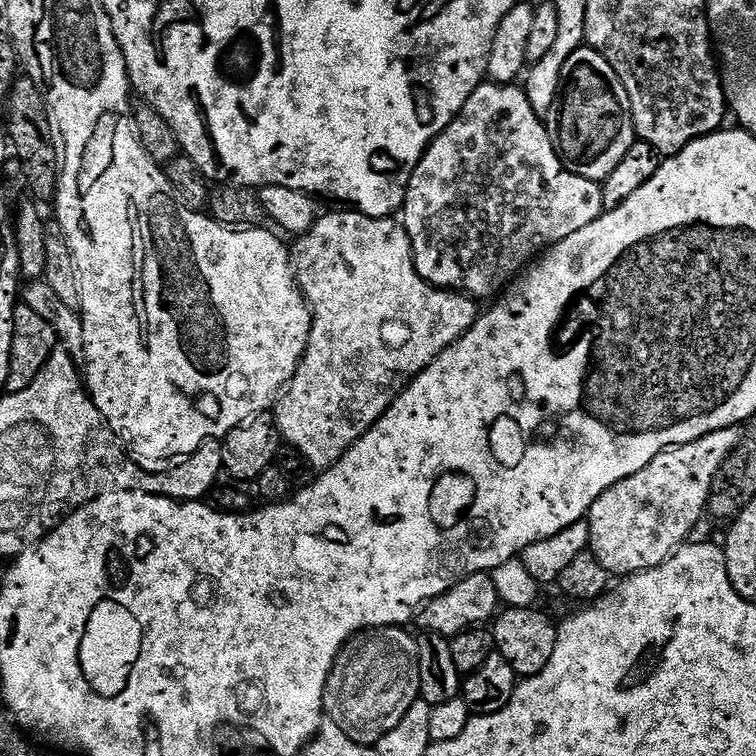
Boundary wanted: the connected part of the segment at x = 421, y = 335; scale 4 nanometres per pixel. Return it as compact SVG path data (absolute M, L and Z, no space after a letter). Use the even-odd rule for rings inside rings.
M355 210L336 211L340 212L332 212L329 216L321 215L315 226L299 237L290 248L290 263L296 282L300 286L300 293L312 309L312 329L308 339L308 349L304 351L298 370L292 375L292 381L274 405L276 428L280 431L283 443L289 448L297 448L302 454L305 465L309 469L316 468L315 470L333 468L342 458L342 454L346 454L346 450L350 450L350 446L358 442L358 438L362 438L362 434L366 434L366 430L370 430L370 426L374 426L378 418L382 418L382 414L386 414L386 410L407 388L408 383L418 374L422 374L422 370L426 370L426 366L434 363L450 345L457 344L475 326L478 319L478 311L476 312L478 304L473 297L447 288L436 288L420 277L414 266L412 243L399 219L367 216Z

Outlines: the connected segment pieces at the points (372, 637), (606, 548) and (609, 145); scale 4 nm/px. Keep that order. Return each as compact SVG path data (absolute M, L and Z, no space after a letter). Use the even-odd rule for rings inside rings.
M397 626L374 628L359 633L353 636L336 656L324 691L324 716L333 720L338 730L342 730L342 734L346 734L346 738L356 744L377 744L382 737L390 734L390 730L394 730L394 726L398 726L398 722L402 722L402 718L406 718L406 710L410 710L410 706L414 706L414 702L420 699L416 636L404 631L408 630Z
M739 427L723 428L706 434L702 439L689 444L677 444L667 452L659 452L638 474L630 474L622 482L610 486L592 503L586 521L589 526L587 551L603 568L616 578L635 576L637 572L648 572L671 558L673 552L689 539L692 527L705 515L708 497L712 494L712 483L720 473L724 459L730 455L742 439Z
M587 46L574 50L574 54L566 58L560 86L560 93L546 117L552 144L571 175L602 182L614 166L626 158L626 150L630 150L633 140L637 139L626 86L622 86L618 74L614 74L614 66Z

